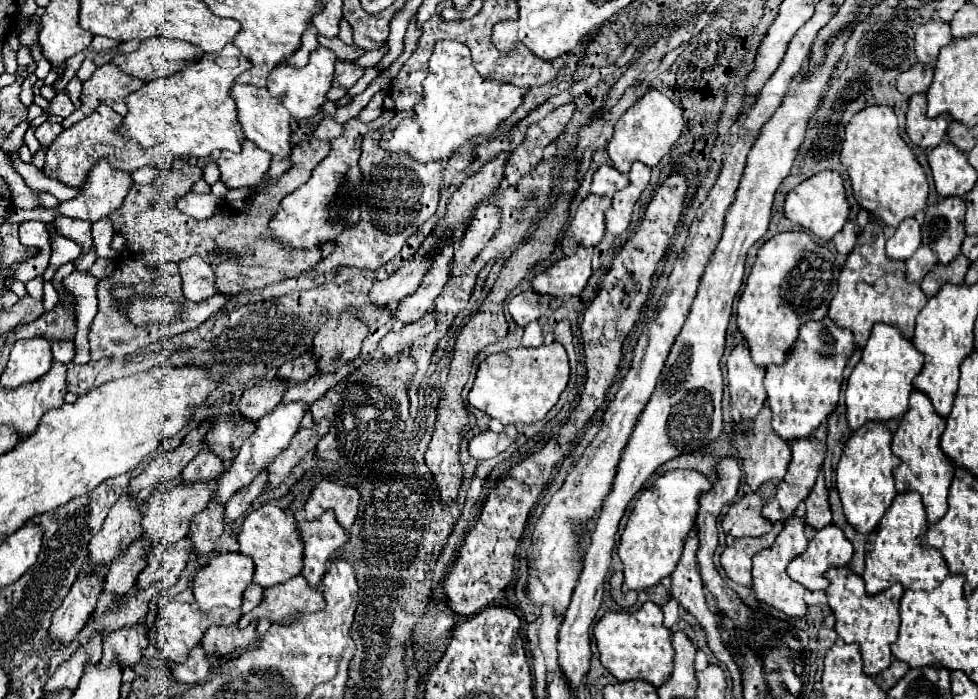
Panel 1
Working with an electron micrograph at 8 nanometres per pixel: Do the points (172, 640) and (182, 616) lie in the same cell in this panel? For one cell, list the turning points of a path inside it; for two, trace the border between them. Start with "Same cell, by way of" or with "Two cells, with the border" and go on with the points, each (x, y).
Same cell, by way of (176, 627)

